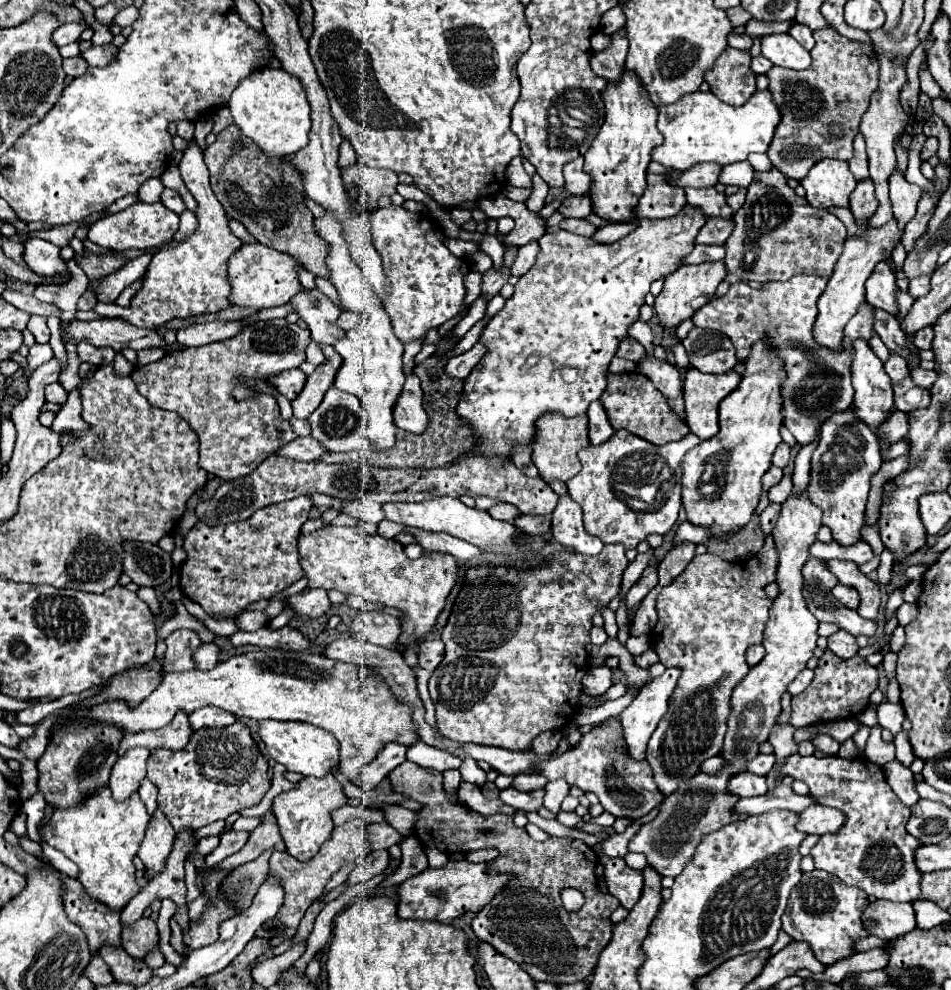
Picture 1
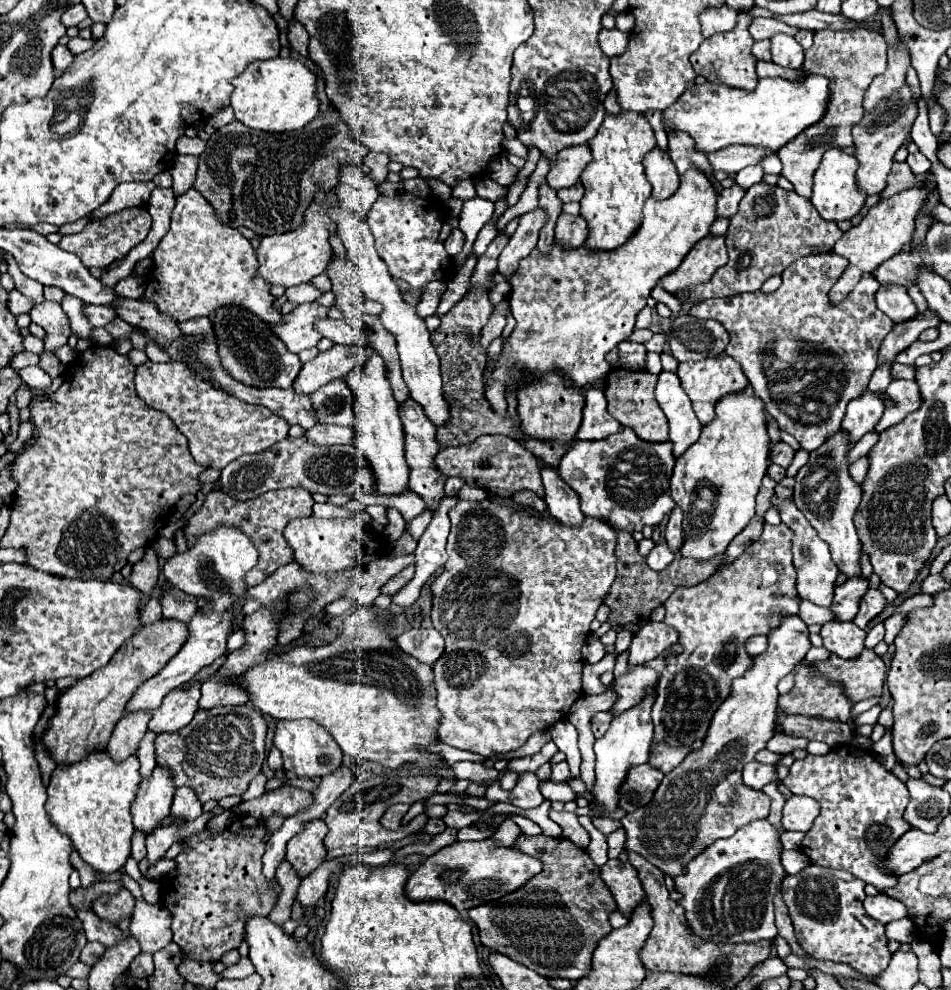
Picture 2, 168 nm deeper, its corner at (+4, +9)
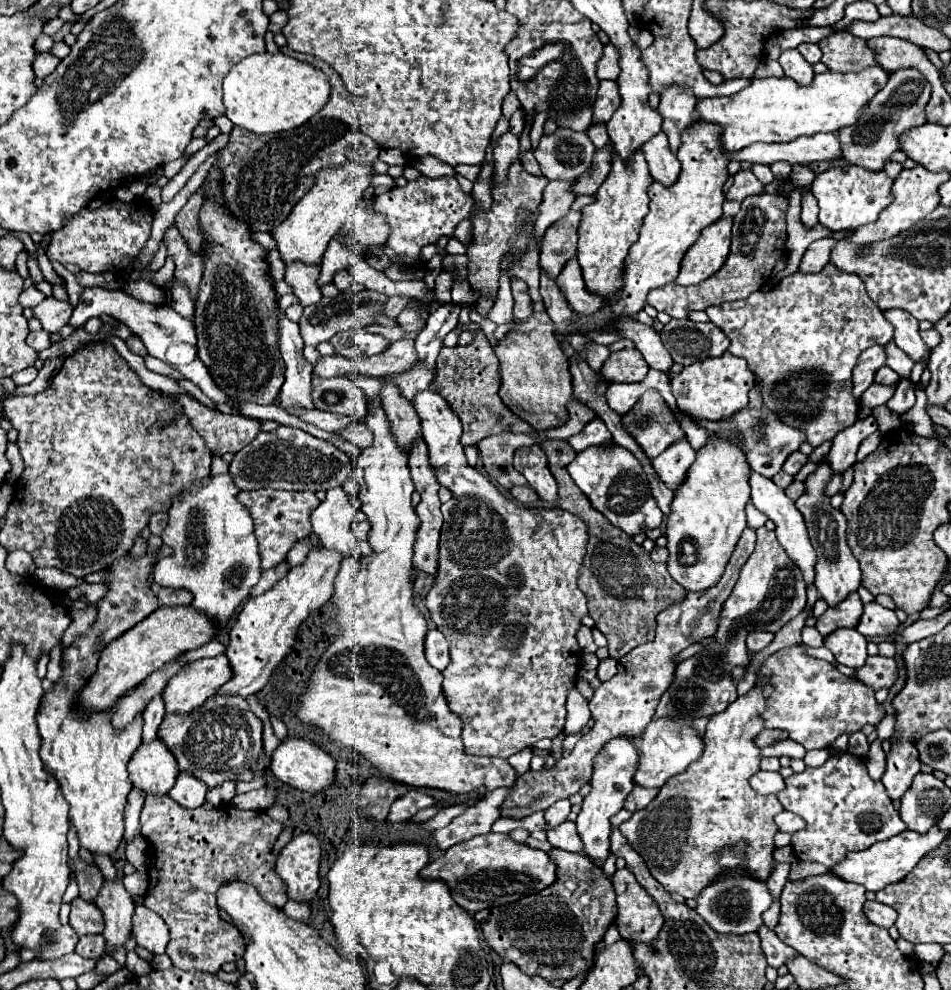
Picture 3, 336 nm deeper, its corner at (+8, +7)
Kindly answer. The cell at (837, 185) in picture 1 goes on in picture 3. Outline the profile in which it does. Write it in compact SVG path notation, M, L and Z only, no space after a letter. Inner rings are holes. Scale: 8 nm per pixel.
M861 166L831 168L813 180L813 196L819 202L819 214L821 214L819 222L831 232L855 230L863 224L875 222L879 218L879 212L893 202L891 186L893 178L889 178L887 172L883 170L871 172Z

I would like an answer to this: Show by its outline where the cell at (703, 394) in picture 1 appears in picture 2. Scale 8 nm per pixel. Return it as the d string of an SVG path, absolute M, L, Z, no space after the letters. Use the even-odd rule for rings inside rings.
M719 354L717 358L707 358L707 360L701 360L701 362L683 362L677 368L677 376L681 380L683 390L691 398L693 410L695 410L695 414L697 414L697 418L699 418L699 422L703 426L709 424L715 418L713 406L715 406L715 402L719 398L723 398L727 394L733 394L737 390L743 390L749 384L749 380L743 374L741 366L731 356L727 356L727 354Z

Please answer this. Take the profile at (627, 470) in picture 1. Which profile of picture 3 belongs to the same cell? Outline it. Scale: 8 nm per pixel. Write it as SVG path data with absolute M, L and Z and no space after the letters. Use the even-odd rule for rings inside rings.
M613 444L607 448L587 448L577 454L577 458L567 466L575 484L589 498L591 506L605 514L605 518L615 526L627 532L629 536L645 534L661 526L663 514L651 496L647 474L643 472L641 462L625 448Z

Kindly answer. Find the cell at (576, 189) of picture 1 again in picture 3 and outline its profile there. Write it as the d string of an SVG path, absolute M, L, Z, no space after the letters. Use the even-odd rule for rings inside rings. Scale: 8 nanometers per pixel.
M557 128L553 134L543 134L539 146L535 148L535 160L545 178L549 180L577 180L589 166L595 154L595 146L587 134L579 134L575 130Z

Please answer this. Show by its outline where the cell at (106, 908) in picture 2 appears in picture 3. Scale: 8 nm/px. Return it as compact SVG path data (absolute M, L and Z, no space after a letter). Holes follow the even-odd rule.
M81 858L69 860L69 868L75 874L77 886L79 886L79 896L83 896L83 900L93 902L97 892L103 886L103 874L95 864L87 864Z

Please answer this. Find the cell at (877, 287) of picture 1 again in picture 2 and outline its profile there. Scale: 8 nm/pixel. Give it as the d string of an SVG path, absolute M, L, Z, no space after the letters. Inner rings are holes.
M879 286L875 300L877 300L879 310L883 310L889 318L893 318L893 322L905 322L905 320L913 318L917 312L917 308L915 308L915 304L909 298L905 288L883 288L883 286Z

